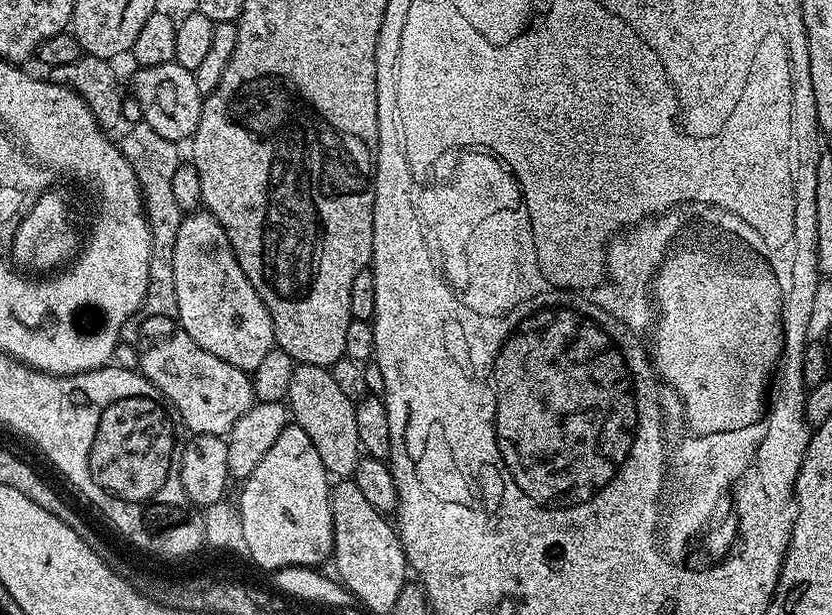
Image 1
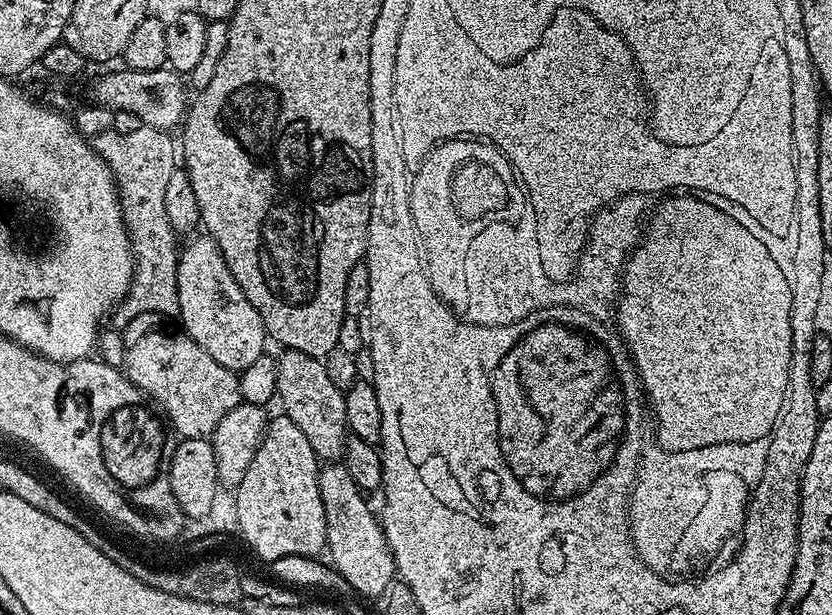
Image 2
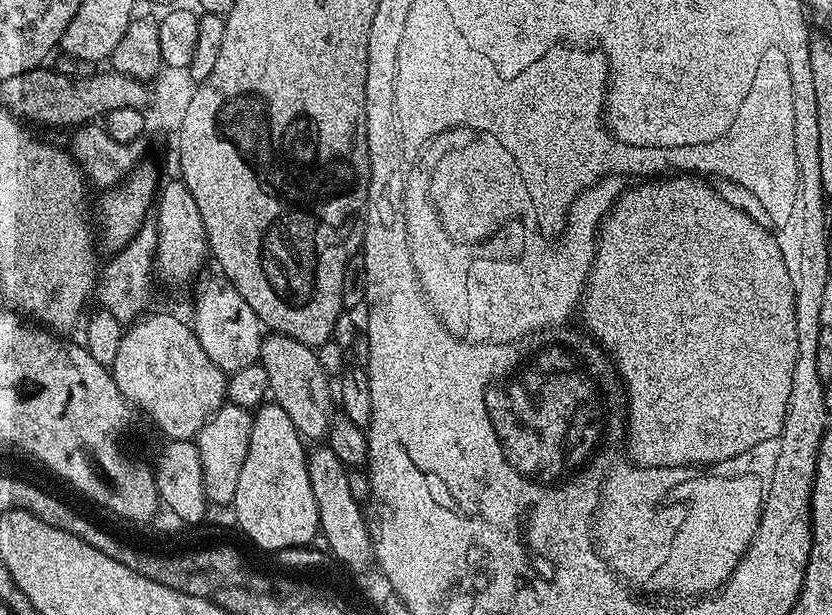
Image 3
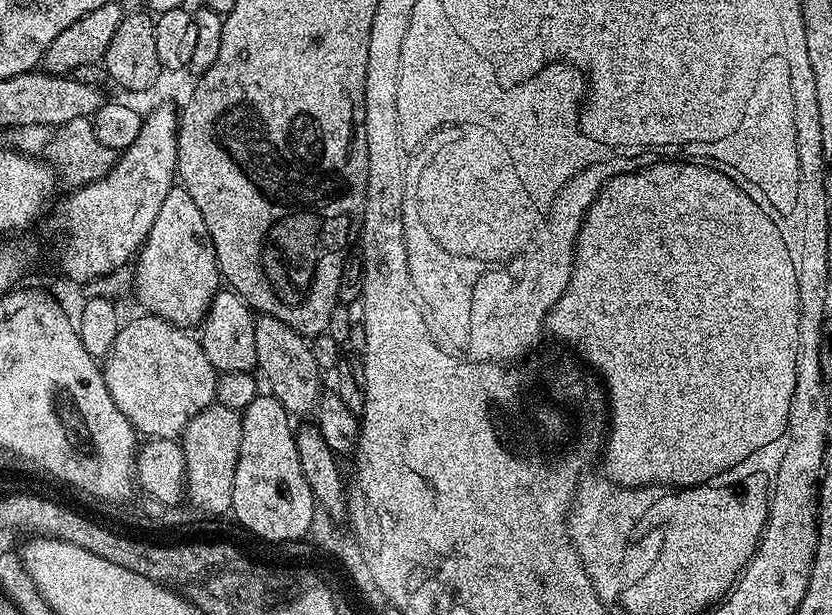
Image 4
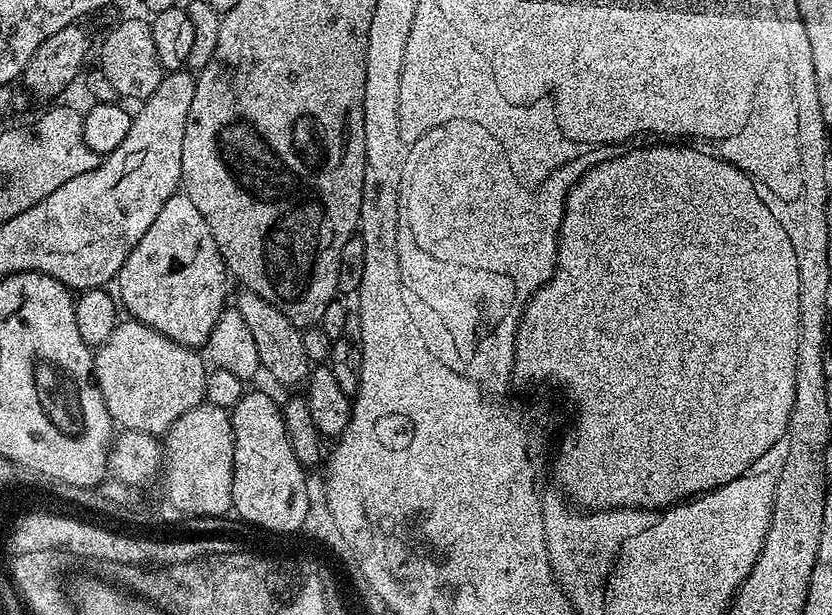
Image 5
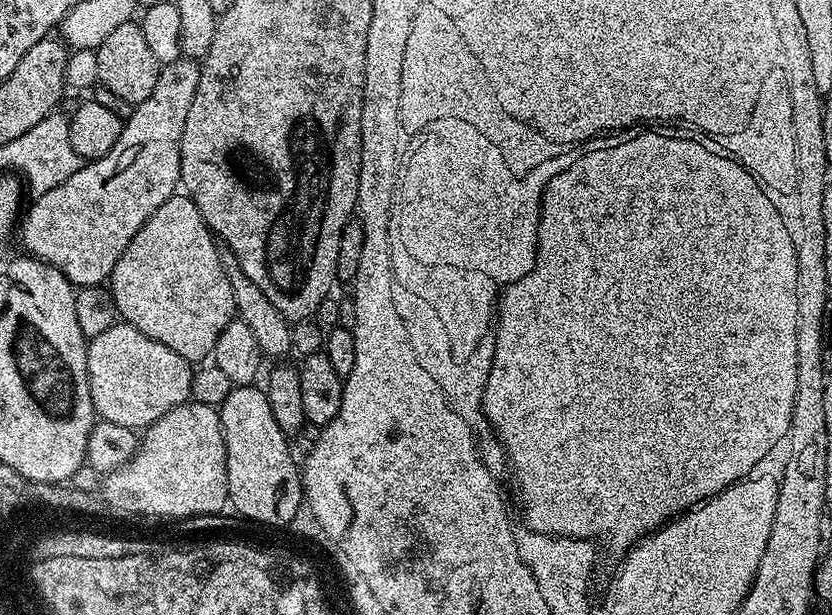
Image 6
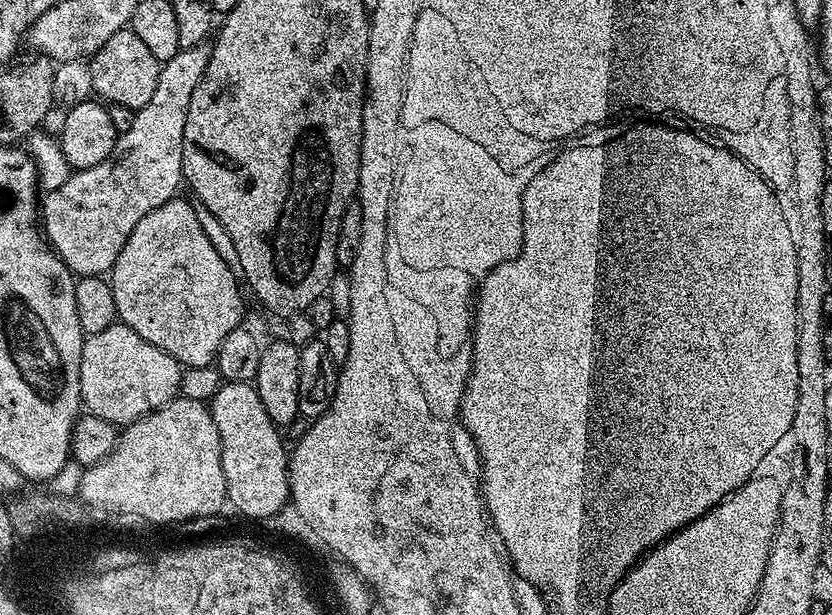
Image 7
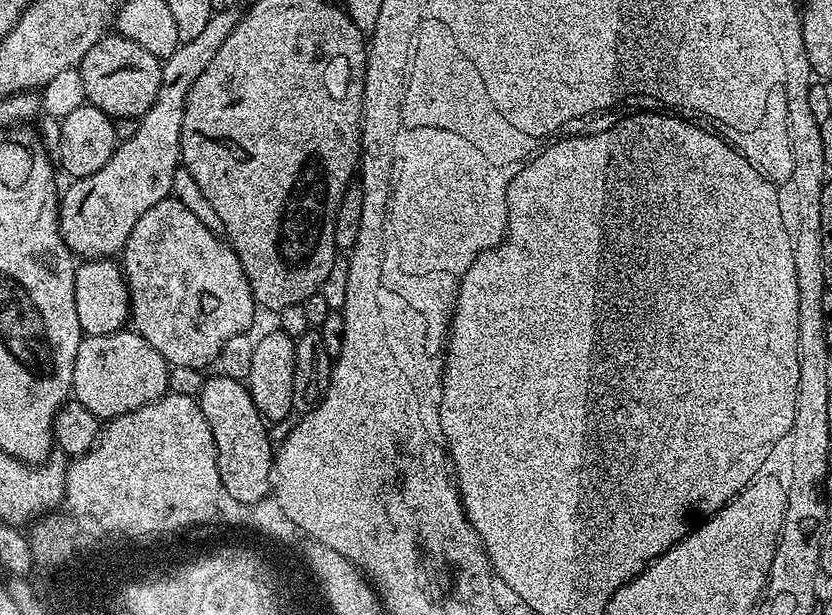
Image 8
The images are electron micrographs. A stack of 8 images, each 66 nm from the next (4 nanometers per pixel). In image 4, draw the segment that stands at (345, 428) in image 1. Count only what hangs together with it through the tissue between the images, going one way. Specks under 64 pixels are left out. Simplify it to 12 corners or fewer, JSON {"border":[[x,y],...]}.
{"border":[[260,314],[254,326],[259,375],[293,417],[322,395],[311,343]]}

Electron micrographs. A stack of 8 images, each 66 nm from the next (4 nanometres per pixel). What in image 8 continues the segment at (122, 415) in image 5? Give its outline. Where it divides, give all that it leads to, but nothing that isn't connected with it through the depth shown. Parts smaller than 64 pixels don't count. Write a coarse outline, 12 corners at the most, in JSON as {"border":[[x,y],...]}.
{"border":[[134,330],[84,336],[72,396],[107,422],[162,399],[169,367]]}

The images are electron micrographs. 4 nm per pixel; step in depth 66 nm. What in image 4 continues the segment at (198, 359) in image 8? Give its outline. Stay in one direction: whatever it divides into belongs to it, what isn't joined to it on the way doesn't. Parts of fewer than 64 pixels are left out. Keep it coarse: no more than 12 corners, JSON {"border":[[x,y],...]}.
{"border":[[174,186],[135,257],[145,313],[192,330],[222,277],[194,198]]}

